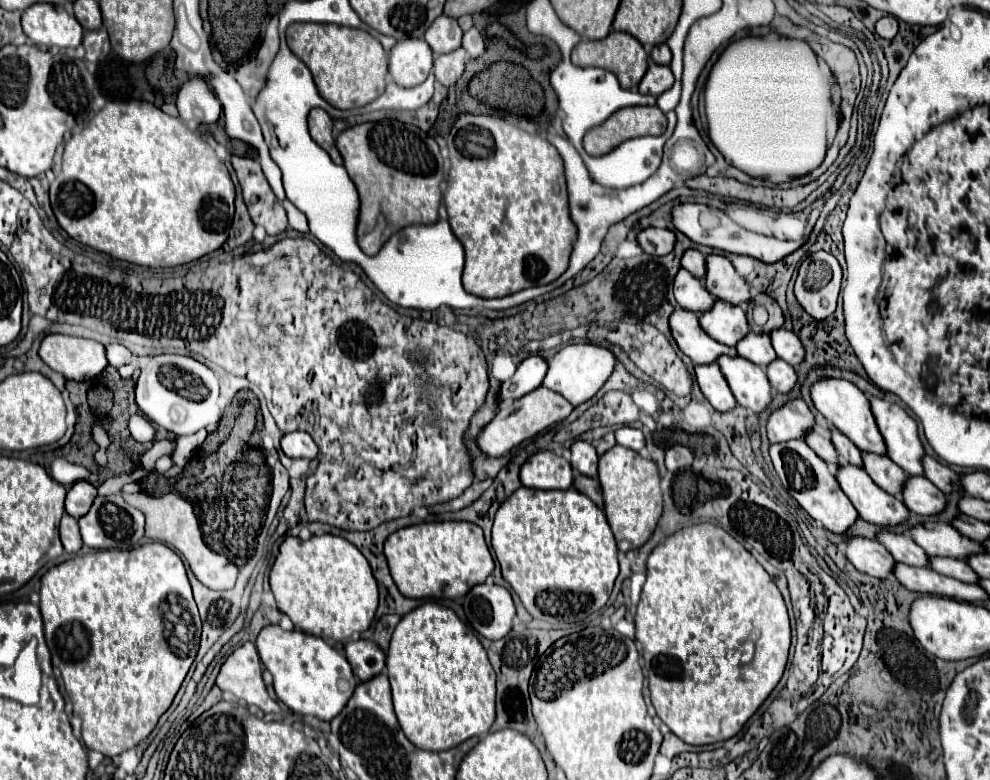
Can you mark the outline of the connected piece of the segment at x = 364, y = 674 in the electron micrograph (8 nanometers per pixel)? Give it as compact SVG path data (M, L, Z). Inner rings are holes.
M366 639L348 641L344 643L344 653L360 681L368 681L384 669L384 653L372 641Z

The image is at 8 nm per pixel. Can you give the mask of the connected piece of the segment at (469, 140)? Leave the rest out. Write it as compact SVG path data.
M460 115L448 133L450 171L444 205L452 233L464 247L466 265L462 285L484 299L506 297L520 289L546 285L558 279L566 267L576 237L568 215L568 195L558 151L540 135L530 135L494 115Z

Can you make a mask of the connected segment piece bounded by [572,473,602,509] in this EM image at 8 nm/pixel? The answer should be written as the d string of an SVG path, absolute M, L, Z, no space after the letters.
M574 473L574 485L572 485L576 491L588 495L600 509L602 509L602 493L600 493L600 485L598 485L598 479L592 479L592 477L586 477L586 475L580 475L580 473Z

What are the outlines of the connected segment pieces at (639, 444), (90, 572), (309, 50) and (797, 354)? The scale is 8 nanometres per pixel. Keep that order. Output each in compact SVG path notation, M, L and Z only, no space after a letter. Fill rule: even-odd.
M620 427L616 429L616 443L634 451L640 451L644 447L644 435L636 427Z
M146 543L130 551L96 551L52 567L40 583L46 643L52 653L52 665L60 669L66 693L72 699L72 711L82 719L82 743L106 757L116 757L136 747L170 707L192 665L188 653L198 653L200 645L202 621L198 611L188 613L188 609L180 609L180 597L168 597L170 593L192 597L182 559L162 543Z
M296 23L286 31L286 43L294 55L298 55L310 69L320 95L336 109L362 107L374 101L386 87L388 57L368 31L320 25L320 23Z
M774 329L770 333L770 339L772 339L772 345L774 345L774 351L780 359L784 359L786 363L790 363L792 367L796 367L802 359L804 359L804 349L802 349L802 343L798 339L798 335L790 329Z

